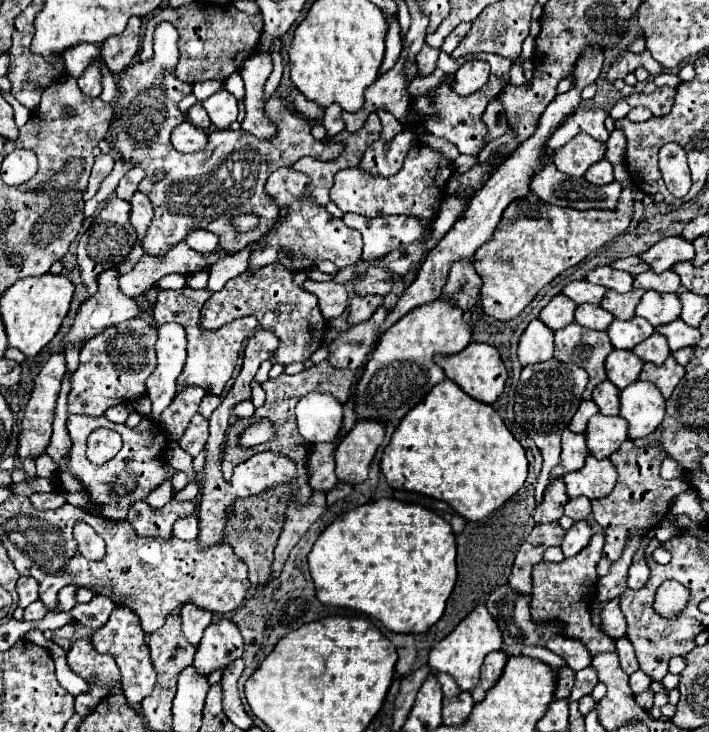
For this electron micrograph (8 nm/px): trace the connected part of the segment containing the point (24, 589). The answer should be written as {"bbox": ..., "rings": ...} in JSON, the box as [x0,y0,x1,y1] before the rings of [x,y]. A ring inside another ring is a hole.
{"bbox":[16,576,38,608],"rings":[[[20,576],[16,590],[18,590],[18,596],[20,596],[20,602],[18,602],[20,608],[26,608],[34,600],[38,600],[38,582],[34,578]]]}

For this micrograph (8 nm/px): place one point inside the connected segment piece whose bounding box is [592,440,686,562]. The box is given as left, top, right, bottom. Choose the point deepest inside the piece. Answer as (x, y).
(641, 499)

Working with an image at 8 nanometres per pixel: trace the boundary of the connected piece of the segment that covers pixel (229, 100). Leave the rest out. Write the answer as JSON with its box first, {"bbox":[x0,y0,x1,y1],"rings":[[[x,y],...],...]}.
{"bbox":[202,90,238,128],"rings":[[[226,90],[212,94],[202,102],[202,106],[216,128],[230,128],[230,124],[238,116],[238,100]]]}

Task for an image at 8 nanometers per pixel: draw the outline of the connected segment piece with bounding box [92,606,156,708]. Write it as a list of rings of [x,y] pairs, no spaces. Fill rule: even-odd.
[[[116,606],[114,614],[110,616],[110,620],[106,622],[106,626],[102,626],[94,636],[92,636],[92,644],[98,652],[102,654],[114,654],[114,660],[120,668],[120,676],[122,676],[122,692],[126,696],[126,702],[132,708],[138,708],[142,704],[142,700],[154,690],[156,684],[156,670],[154,664],[150,660],[150,650],[146,644],[146,632],[140,626],[140,618],[138,614],[134,614],[132,610]]]

